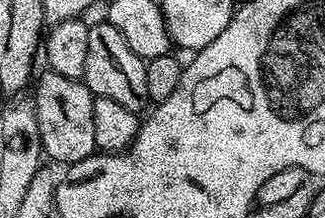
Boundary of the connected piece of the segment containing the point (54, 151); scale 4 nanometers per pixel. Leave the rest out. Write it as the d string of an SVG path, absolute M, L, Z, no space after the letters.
M50 69L37 82L38 78L34 83L33 105L44 155L52 163L70 164L85 160L90 154L96 153L93 140L93 104L96 97L91 89L78 78L61 76Z

